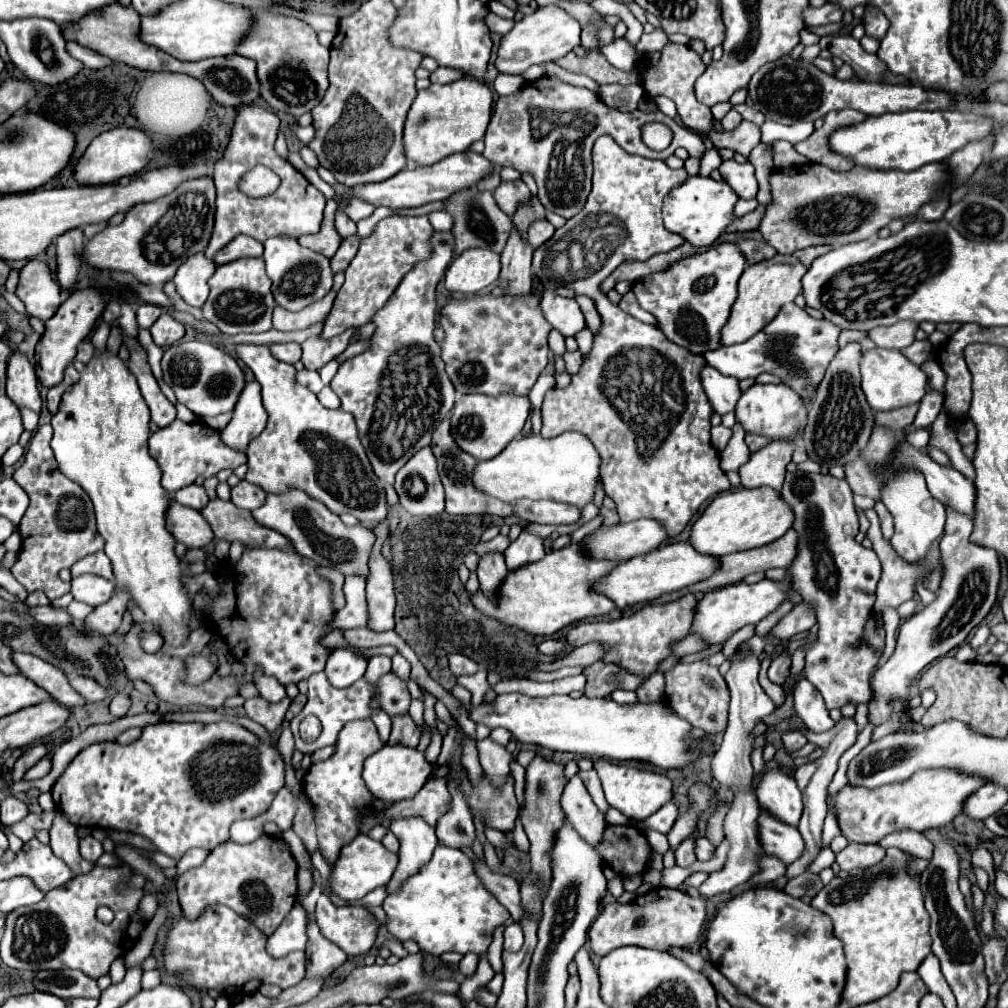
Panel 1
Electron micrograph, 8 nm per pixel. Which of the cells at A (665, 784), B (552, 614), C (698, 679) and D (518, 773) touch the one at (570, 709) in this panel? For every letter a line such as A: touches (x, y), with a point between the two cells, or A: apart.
A: touches (617, 760)
B: apart
C: touches (676, 713)
D: apart

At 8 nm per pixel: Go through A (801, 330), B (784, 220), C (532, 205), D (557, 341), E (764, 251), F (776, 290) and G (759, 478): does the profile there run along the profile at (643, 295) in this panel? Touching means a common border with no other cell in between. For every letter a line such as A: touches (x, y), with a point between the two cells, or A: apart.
A: touches (711, 350)
B: apart
C: apart
D: apart
E: touches (738, 248)
F: touches (732, 305)
G: apart

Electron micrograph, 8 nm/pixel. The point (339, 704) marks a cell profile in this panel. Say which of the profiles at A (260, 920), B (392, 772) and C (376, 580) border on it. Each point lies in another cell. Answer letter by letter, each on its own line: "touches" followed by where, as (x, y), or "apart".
A: apart
B: apart
C: apart

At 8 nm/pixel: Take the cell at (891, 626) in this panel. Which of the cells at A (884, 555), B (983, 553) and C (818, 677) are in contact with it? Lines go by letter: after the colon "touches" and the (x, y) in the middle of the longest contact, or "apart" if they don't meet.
A: touches (888, 606)
B: touches (891, 654)
C: touches (874, 667)

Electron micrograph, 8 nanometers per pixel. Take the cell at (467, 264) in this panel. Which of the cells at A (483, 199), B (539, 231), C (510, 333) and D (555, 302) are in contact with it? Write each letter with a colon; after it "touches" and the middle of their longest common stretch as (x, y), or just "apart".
A: touches (480, 248)
B: apart
C: touches (467, 295)
D: apart

